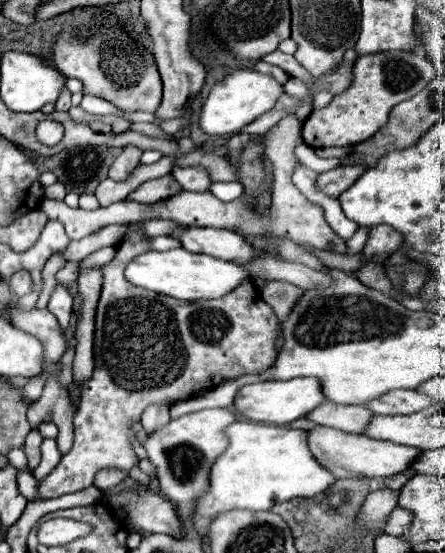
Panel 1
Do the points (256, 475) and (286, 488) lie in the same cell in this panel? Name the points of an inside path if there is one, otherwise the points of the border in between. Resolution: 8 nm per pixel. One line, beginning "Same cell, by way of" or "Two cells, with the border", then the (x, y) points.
Same cell, by way of (270, 484)

